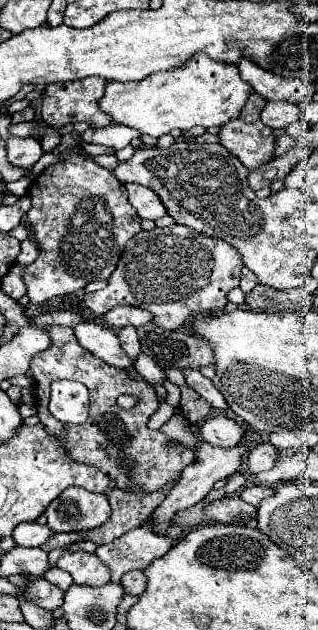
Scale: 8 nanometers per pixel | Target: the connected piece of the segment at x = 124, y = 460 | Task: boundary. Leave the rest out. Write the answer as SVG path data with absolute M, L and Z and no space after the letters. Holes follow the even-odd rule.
M49 326L51 346L41 354L31 358L29 372L35 380L35 396L37 396L37 416L47 426L49 432L63 438L69 456L77 462L97 466L103 474L107 474L117 488L133 490L133 492L157 492L165 484L177 480L185 466L195 460L195 448L185 446L183 442L169 438L161 430L149 430L147 422L157 410L157 398L153 386L147 382L131 380L123 370L101 362L101 358L93 356L85 350L71 328L65 326ZM53 380L77 380L89 388L91 394L91 410L85 424L63 424L49 416L49 390ZM135 394L139 398L135 412L125 410L117 404L117 396Z

